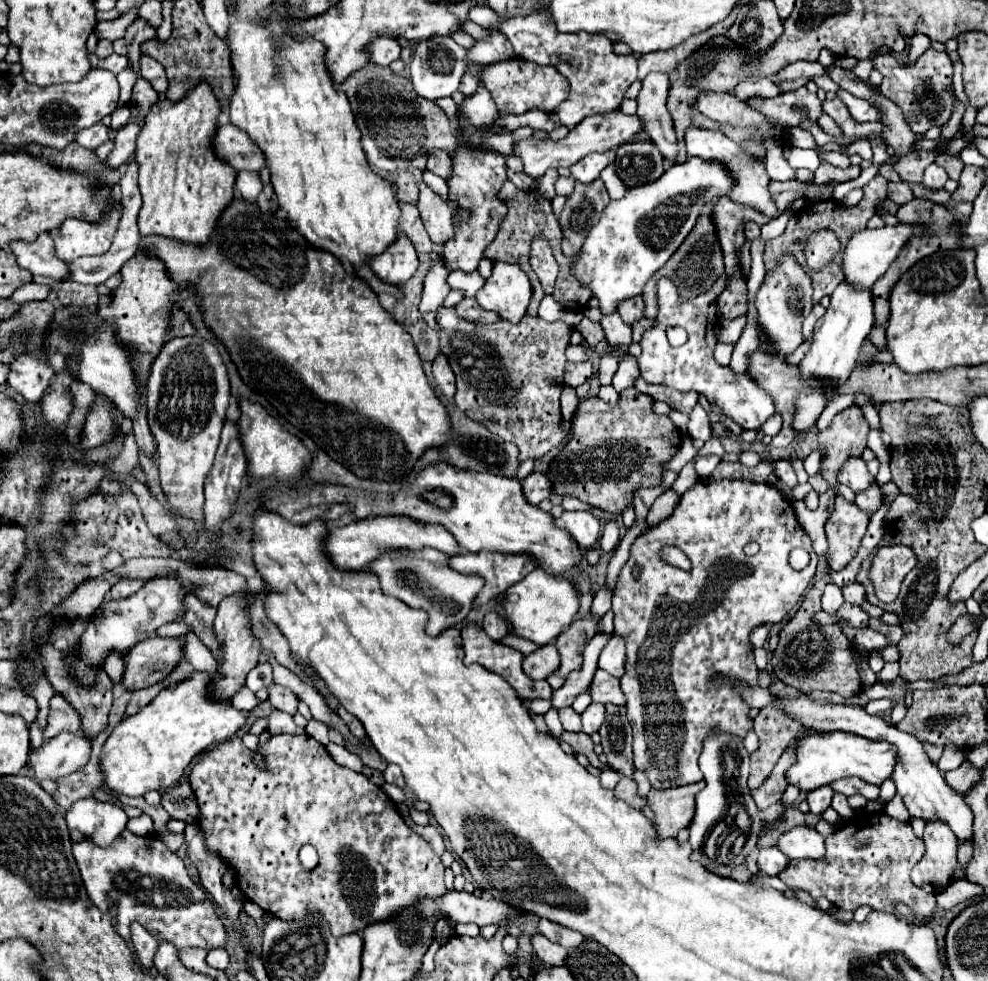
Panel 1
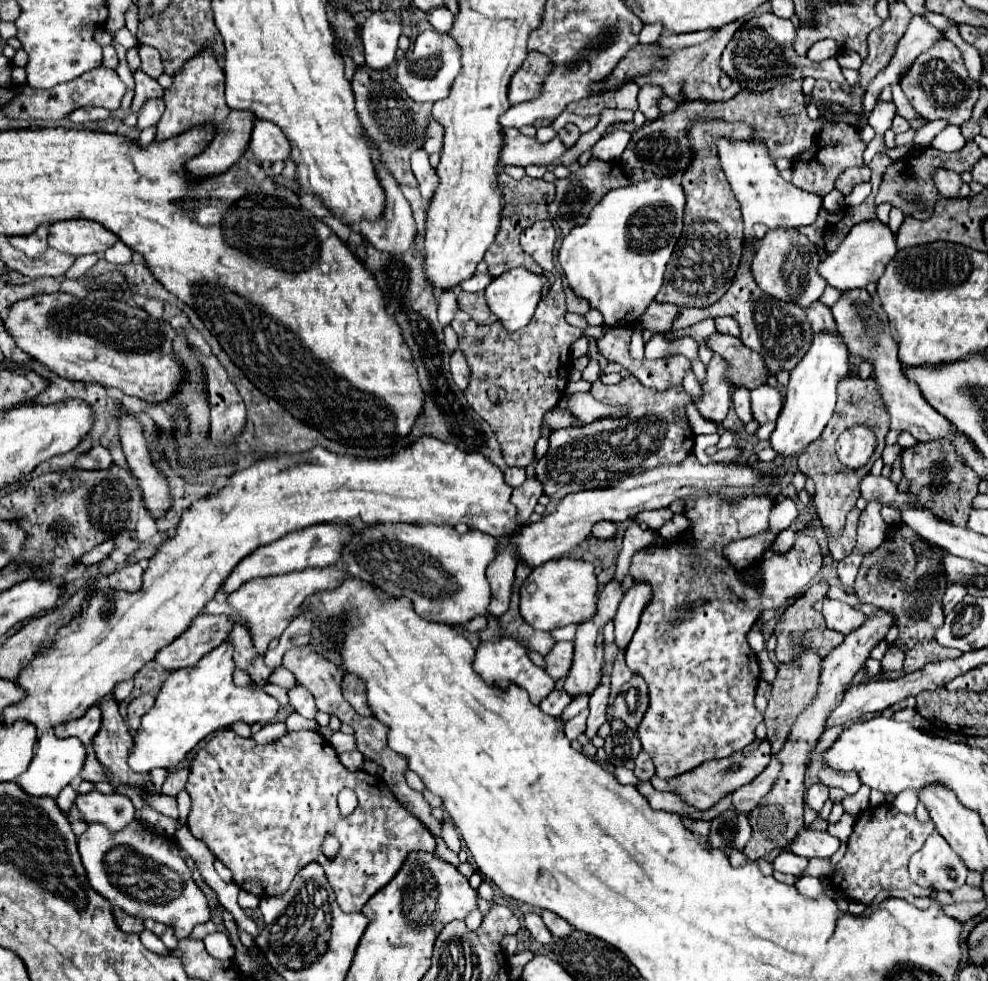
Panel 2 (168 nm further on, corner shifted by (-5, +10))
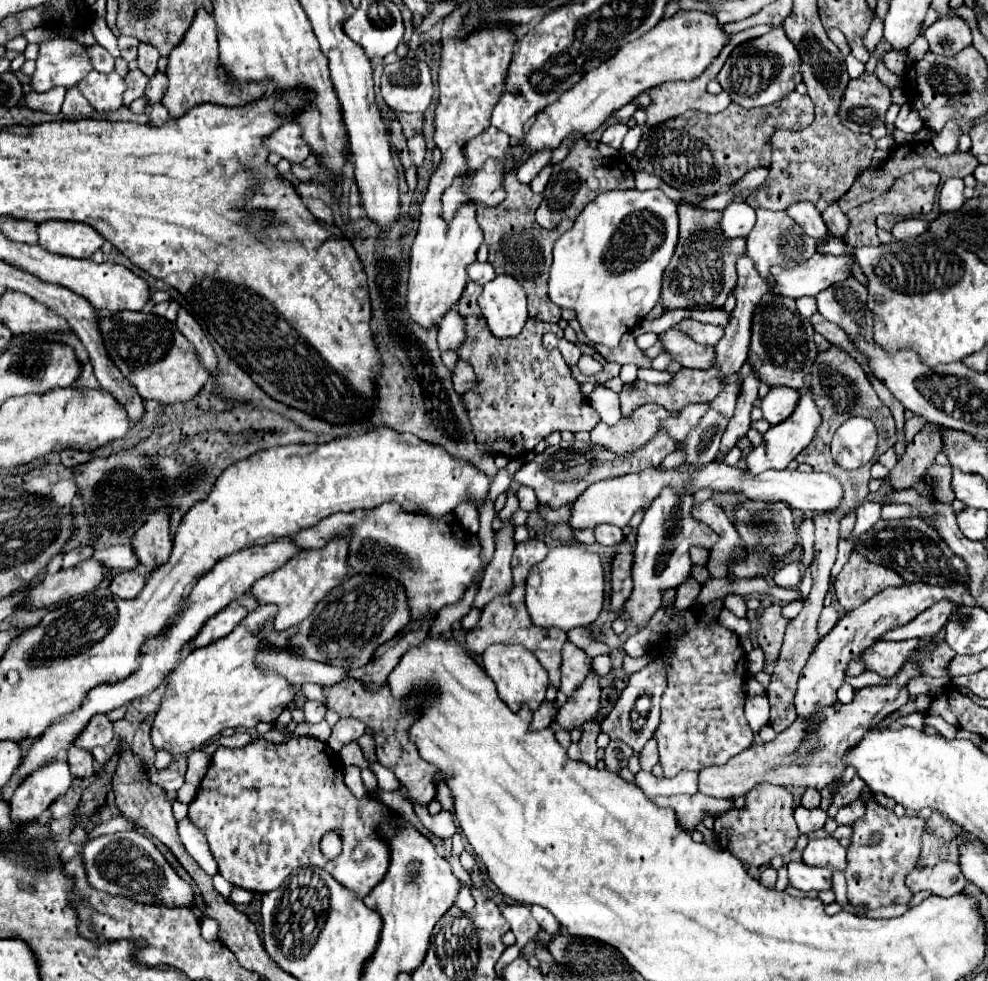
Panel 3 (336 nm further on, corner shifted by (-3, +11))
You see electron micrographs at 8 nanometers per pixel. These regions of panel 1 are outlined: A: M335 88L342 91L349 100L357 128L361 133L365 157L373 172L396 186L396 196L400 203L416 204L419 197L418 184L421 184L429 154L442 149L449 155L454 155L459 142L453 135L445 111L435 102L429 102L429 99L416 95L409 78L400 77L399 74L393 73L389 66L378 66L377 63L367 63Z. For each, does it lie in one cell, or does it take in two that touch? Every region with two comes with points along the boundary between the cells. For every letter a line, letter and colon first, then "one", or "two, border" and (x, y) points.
A: one

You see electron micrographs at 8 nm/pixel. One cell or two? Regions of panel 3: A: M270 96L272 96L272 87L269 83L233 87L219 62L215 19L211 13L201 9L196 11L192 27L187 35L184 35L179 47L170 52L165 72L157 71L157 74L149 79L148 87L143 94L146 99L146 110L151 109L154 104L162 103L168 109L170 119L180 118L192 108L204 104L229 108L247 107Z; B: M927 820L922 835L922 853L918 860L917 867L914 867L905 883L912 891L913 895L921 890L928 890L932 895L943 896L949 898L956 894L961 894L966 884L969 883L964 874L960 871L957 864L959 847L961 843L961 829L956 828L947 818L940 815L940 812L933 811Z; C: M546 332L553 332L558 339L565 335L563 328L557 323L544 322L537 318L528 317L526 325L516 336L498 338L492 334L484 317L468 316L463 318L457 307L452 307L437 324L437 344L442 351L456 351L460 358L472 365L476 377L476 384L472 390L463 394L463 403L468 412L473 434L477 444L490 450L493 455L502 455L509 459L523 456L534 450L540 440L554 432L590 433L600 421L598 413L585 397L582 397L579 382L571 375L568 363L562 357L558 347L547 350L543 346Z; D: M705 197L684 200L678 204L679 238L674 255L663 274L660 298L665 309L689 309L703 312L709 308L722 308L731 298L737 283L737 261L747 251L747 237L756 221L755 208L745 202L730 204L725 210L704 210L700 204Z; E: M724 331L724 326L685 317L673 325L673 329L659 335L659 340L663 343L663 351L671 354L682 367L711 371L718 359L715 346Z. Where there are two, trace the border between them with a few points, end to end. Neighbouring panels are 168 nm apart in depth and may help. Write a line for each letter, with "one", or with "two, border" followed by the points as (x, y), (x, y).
A: two, border (165, 72), (167, 87), (160, 100), (161, 102)
B: two, border (956, 863), (950, 859), (940, 858), (930, 866), (917, 866)
C: two, border (465, 319), (464, 336), (457, 351)
D: two, border (723, 211), (719, 222), (721, 231), (727, 237), (733, 237), (736, 234), (745, 235)
E: two, border (673, 329), (686, 332), (694, 340), (710, 344), (714, 347)

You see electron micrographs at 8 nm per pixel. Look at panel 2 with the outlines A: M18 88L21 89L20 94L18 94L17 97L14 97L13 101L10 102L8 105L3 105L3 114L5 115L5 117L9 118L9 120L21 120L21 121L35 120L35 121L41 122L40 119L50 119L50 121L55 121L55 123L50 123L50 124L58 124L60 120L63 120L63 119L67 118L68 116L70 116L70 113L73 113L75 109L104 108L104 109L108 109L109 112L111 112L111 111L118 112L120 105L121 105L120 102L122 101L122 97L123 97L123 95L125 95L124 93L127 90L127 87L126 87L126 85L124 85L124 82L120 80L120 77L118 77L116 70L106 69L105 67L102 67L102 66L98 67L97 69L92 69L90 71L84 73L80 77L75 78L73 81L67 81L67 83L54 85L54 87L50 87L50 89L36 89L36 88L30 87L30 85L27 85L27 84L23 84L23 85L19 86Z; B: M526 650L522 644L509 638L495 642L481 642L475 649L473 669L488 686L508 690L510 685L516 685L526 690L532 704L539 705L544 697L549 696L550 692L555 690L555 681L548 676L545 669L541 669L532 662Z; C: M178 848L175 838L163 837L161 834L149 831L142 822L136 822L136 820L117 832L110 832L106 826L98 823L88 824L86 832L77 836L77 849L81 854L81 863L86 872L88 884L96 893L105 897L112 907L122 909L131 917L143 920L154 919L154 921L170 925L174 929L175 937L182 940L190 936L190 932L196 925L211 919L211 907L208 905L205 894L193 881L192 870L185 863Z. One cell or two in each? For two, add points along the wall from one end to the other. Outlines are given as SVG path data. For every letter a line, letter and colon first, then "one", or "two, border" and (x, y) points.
A: one
B: one
C: one

